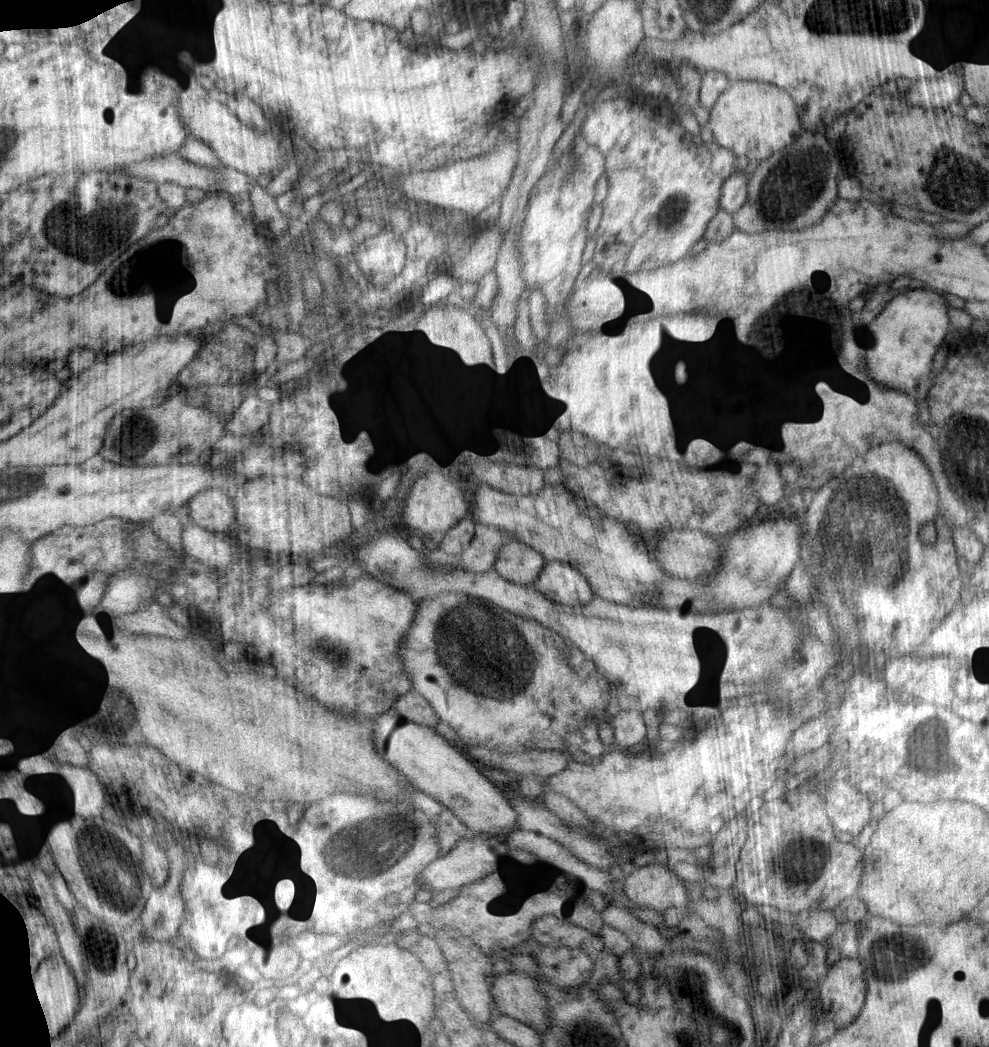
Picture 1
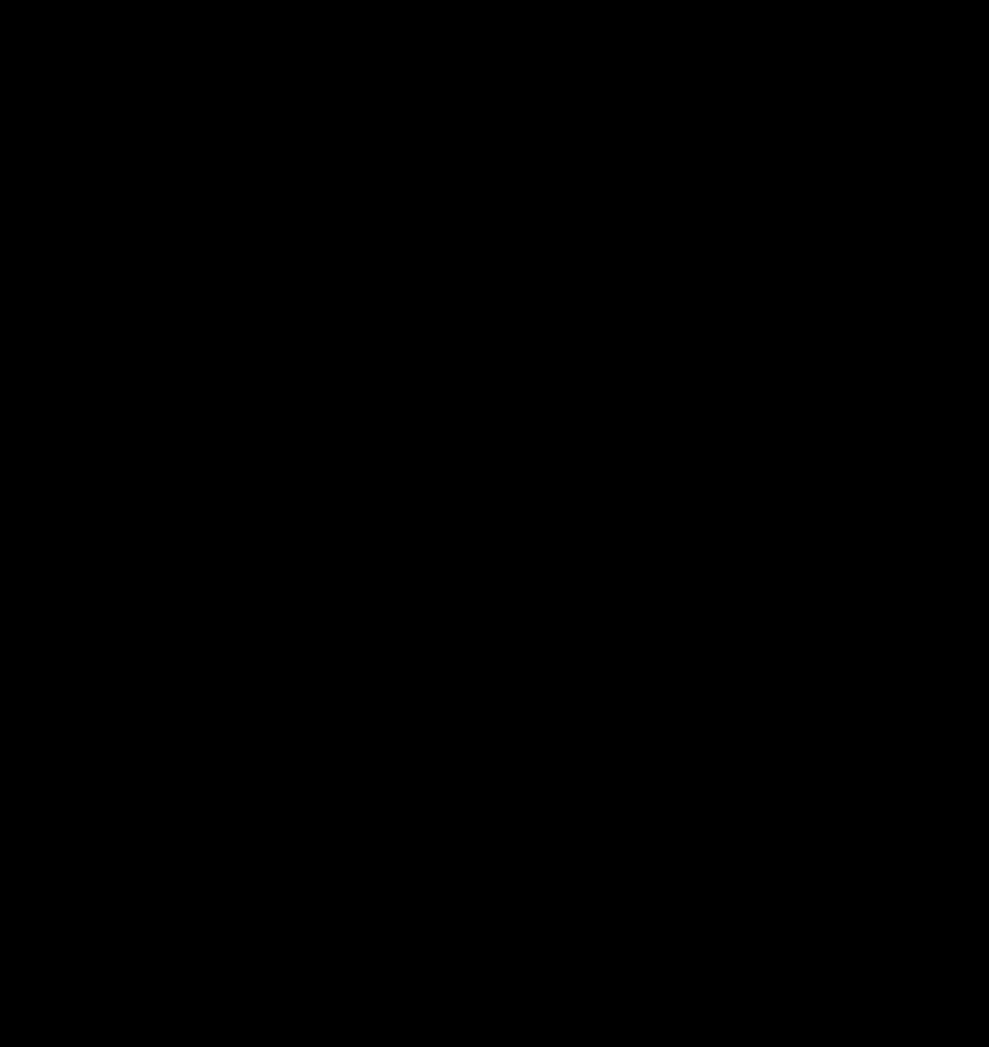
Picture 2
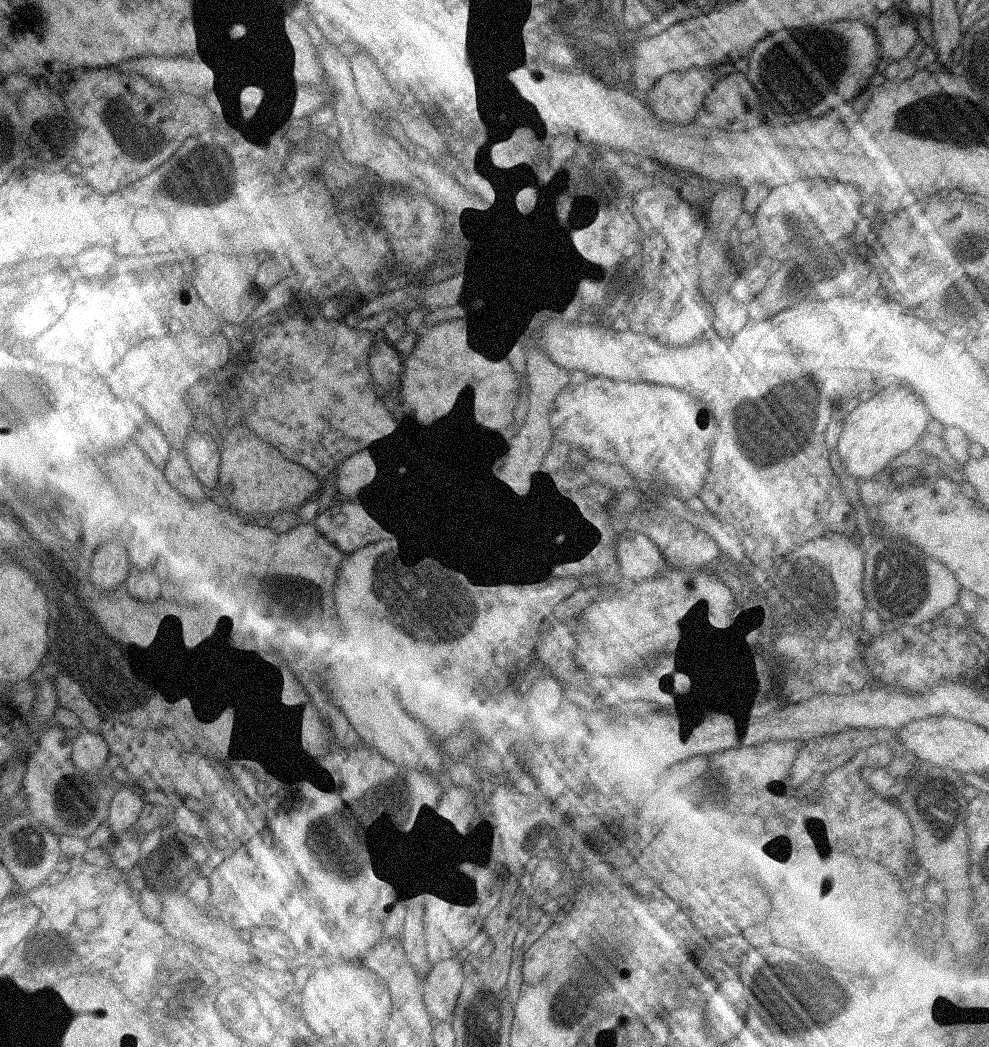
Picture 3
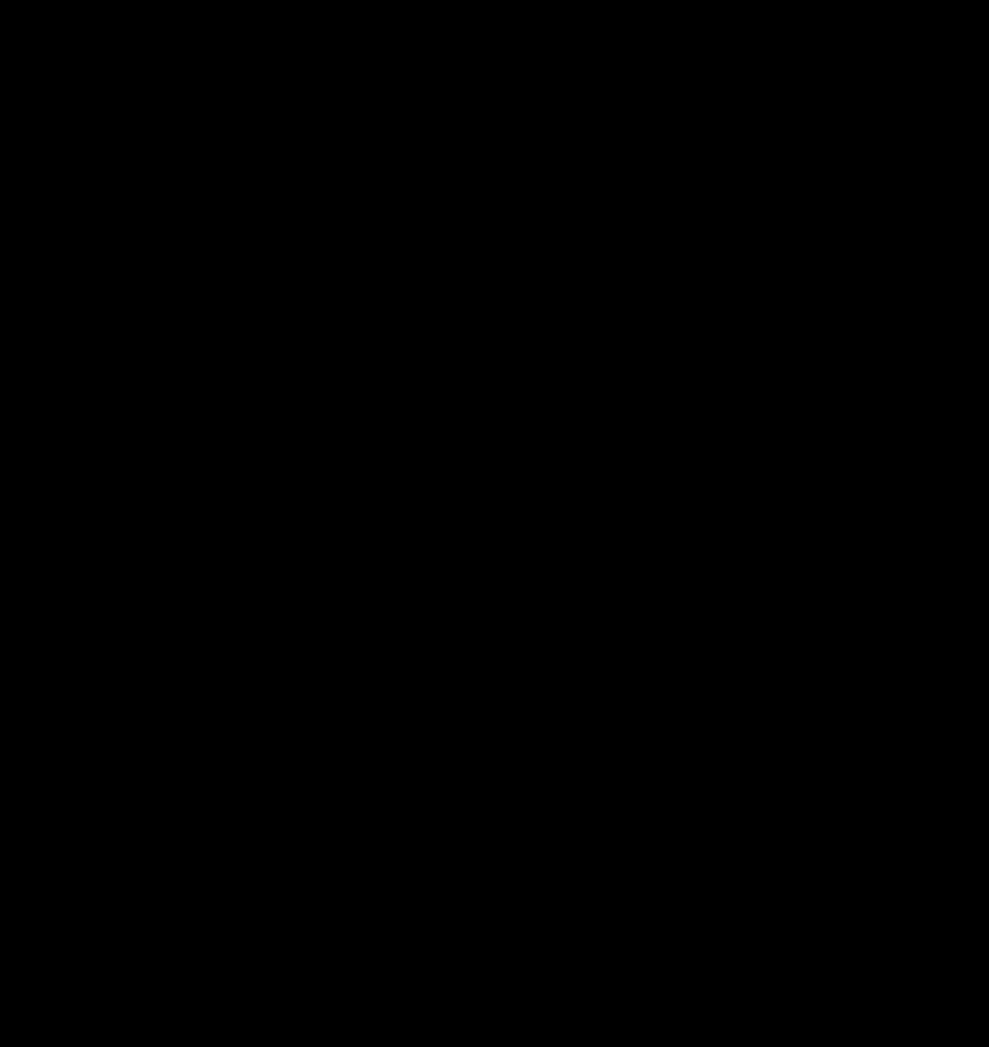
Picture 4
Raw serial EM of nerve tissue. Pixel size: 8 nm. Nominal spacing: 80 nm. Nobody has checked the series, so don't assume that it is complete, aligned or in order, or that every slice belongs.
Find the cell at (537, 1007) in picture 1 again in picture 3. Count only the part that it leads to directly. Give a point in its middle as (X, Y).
(442, 989)

